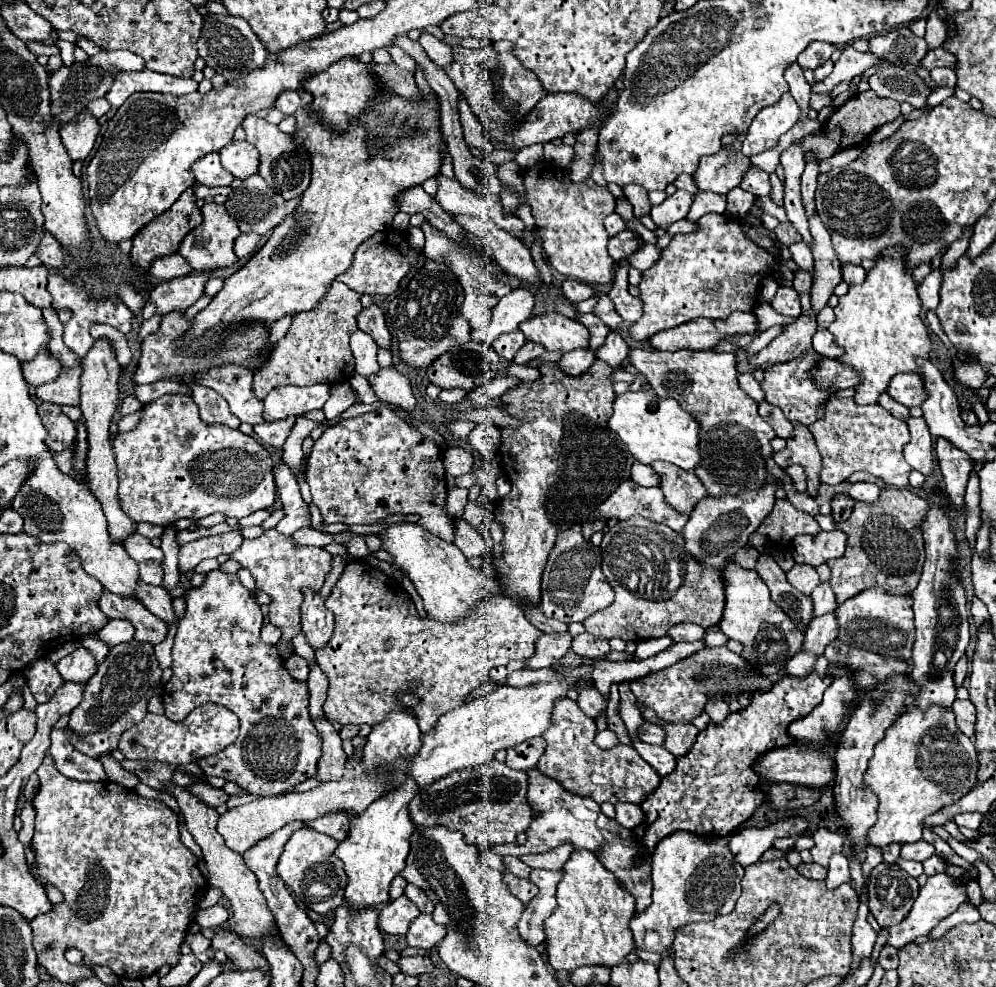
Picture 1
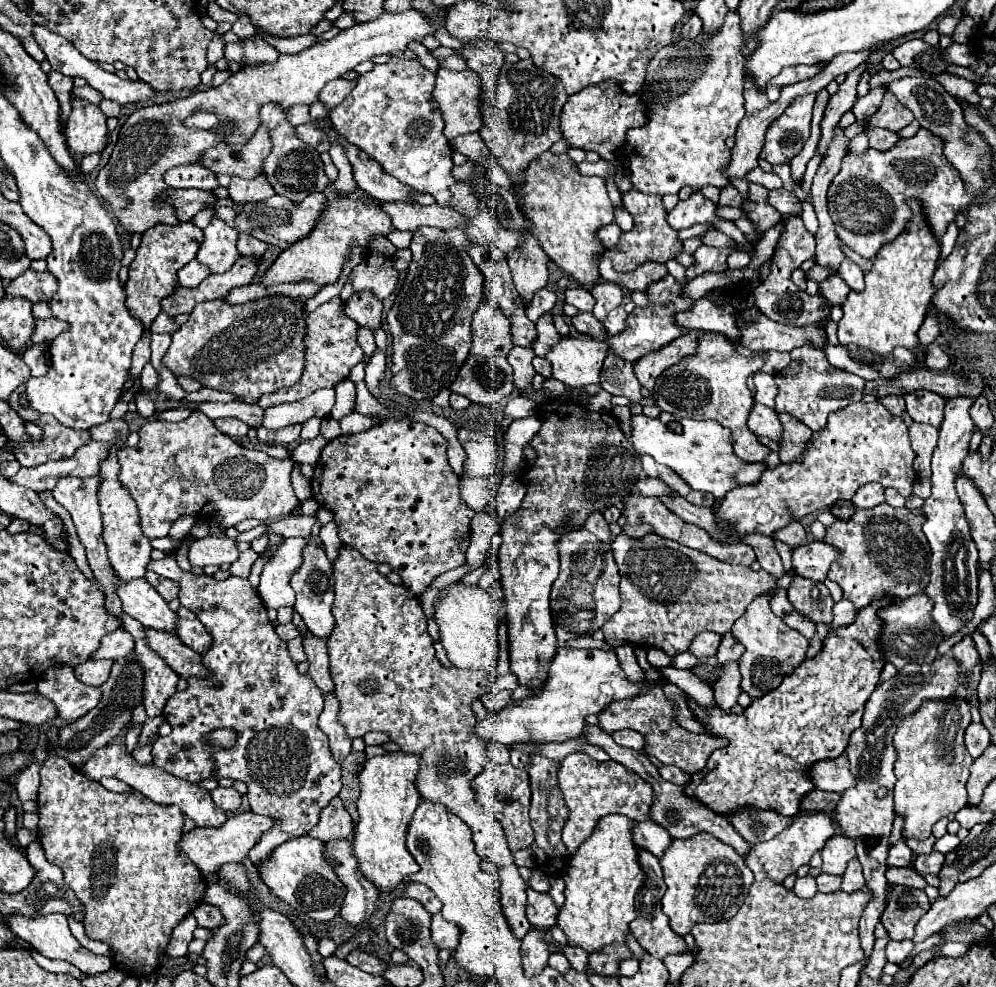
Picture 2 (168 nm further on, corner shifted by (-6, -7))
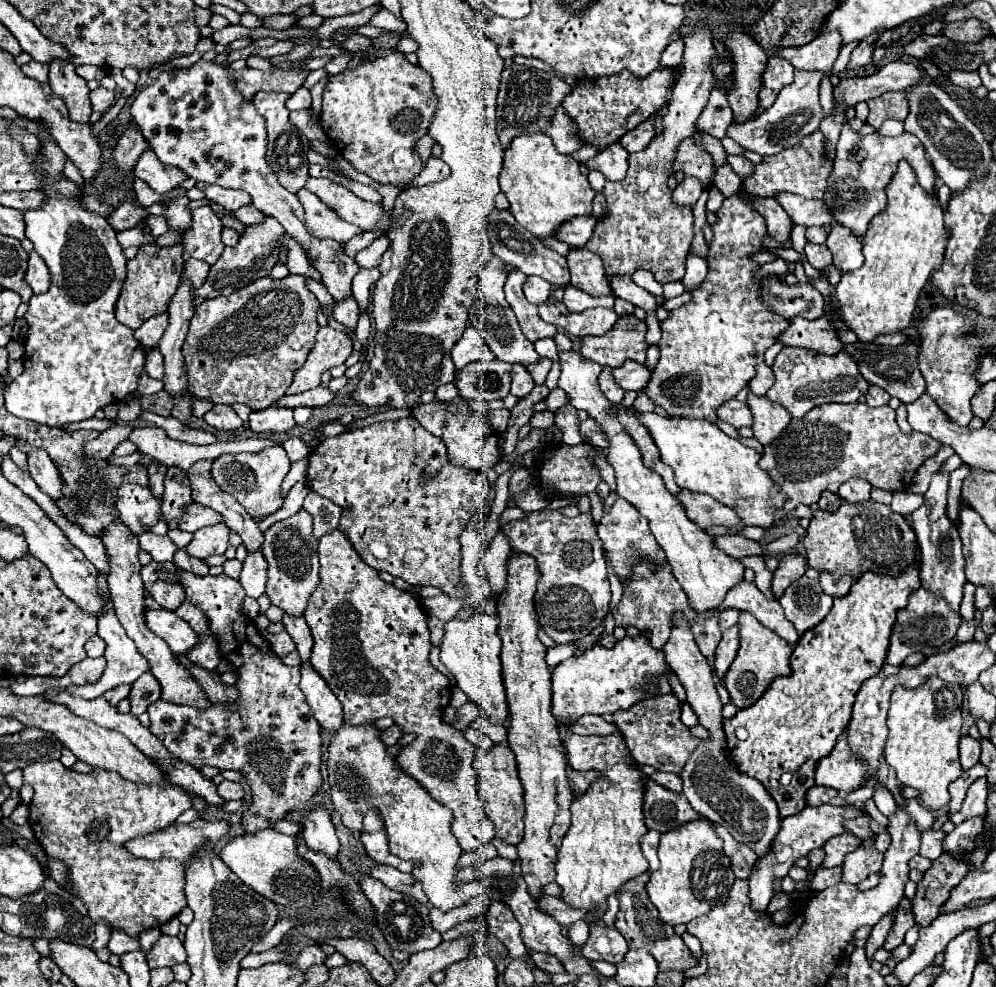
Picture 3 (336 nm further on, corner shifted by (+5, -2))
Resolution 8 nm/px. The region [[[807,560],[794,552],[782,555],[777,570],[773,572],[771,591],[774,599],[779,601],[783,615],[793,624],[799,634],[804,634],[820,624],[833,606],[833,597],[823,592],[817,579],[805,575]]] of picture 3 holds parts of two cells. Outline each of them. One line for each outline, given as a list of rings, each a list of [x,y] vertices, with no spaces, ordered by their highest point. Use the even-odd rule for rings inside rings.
[[[794,552],[782,555],[777,570],[773,572],[771,591],[774,599],[779,601],[788,585],[801,576],[805,576],[807,560]]]
[[[805,575],[788,585],[779,604],[796,631],[804,634],[826,618],[833,606],[833,597],[823,592],[817,579]]]

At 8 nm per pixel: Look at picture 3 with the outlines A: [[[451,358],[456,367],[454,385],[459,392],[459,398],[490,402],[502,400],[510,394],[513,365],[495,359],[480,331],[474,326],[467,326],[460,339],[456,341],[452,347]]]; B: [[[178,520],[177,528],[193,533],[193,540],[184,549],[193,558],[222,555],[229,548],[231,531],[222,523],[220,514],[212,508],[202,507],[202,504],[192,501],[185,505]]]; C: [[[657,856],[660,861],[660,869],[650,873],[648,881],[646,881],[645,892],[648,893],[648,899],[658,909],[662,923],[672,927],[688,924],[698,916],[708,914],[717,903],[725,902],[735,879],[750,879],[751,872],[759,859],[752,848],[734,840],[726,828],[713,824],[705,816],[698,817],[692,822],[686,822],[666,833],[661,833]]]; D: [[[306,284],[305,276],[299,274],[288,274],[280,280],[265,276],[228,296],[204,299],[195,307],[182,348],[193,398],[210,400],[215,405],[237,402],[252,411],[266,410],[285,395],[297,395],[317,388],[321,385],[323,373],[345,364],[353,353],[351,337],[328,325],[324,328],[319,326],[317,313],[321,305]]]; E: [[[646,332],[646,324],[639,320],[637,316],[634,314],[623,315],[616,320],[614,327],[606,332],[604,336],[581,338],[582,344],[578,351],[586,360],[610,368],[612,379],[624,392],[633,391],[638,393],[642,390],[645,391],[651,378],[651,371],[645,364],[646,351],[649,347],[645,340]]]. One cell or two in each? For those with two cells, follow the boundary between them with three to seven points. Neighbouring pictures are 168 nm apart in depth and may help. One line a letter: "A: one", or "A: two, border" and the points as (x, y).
A: two, border (494, 359), (474, 361), (456, 371)
B: two, border (221, 522), (202, 526), (192, 532)
C: two, border (713, 824), (713, 829), (722, 841), (722, 850), (730, 858), (730, 867), (735, 878)
D: two, border (320, 327), (306, 359), (294, 373), (287, 394)
E: two, border (644, 363), (628, 359), (620, 366), (611, 369)

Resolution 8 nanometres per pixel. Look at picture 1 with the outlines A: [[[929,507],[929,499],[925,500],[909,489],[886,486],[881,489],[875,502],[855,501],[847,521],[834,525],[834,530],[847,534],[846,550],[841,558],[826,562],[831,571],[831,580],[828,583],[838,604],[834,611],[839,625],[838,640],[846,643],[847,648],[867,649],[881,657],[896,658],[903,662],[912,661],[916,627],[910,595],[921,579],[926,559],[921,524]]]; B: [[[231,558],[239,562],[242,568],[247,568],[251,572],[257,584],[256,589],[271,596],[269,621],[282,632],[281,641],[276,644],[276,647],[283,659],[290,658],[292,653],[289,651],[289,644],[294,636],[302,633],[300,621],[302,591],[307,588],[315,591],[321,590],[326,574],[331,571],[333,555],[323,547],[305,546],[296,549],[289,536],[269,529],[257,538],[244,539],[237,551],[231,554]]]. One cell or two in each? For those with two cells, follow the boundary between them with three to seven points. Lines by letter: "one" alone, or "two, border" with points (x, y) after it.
A: two, border (909, 595), (891, 594), (880, 587), (871, 586), (838, 605)
B: one

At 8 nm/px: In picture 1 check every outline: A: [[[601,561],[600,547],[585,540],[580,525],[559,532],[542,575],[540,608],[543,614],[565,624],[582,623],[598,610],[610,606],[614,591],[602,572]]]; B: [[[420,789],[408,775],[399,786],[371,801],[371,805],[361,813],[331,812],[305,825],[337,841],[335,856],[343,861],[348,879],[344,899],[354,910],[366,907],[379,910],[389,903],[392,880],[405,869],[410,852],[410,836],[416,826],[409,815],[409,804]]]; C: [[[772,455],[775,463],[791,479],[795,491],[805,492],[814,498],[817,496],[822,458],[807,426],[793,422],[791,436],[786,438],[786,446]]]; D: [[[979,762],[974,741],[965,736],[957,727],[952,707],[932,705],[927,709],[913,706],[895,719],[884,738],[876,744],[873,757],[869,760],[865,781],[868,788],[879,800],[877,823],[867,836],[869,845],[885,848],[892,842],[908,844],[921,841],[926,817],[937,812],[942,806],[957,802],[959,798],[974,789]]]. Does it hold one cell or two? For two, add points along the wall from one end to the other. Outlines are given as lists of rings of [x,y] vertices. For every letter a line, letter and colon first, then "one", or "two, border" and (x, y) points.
A: one
B: two, border (350, 815), (345, 837), (338, 843)
C: two, border (784, 469), (792, 463), (800, 464), (803, 467), (806, 473), (806, 492)
D: one

